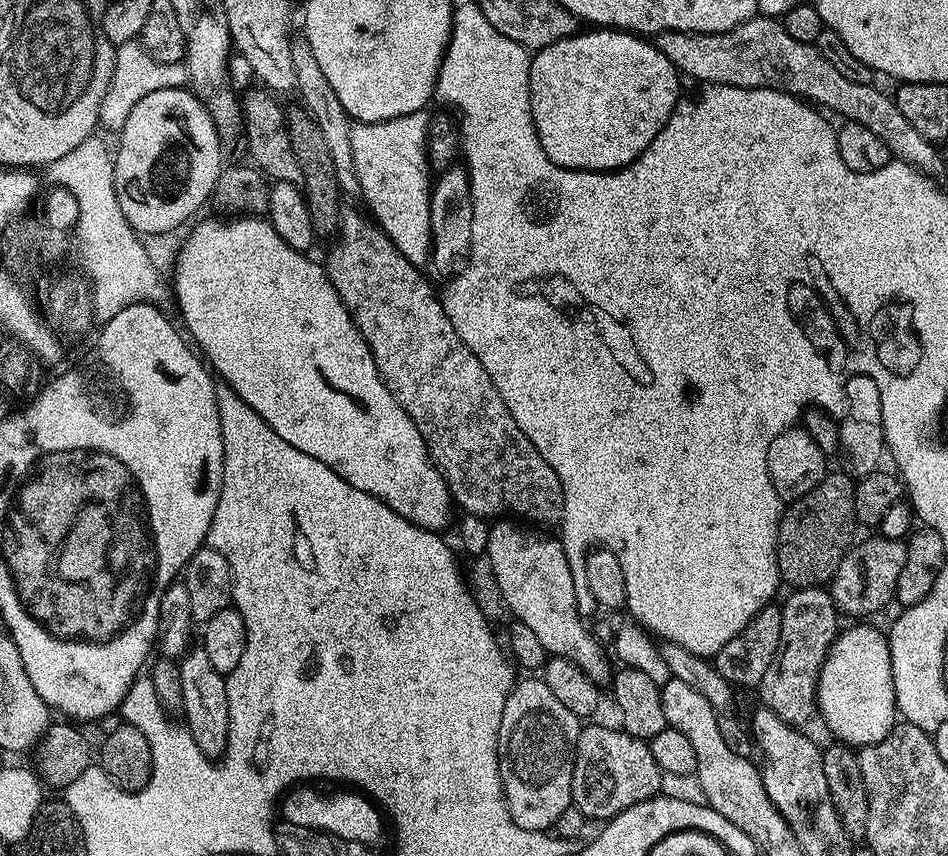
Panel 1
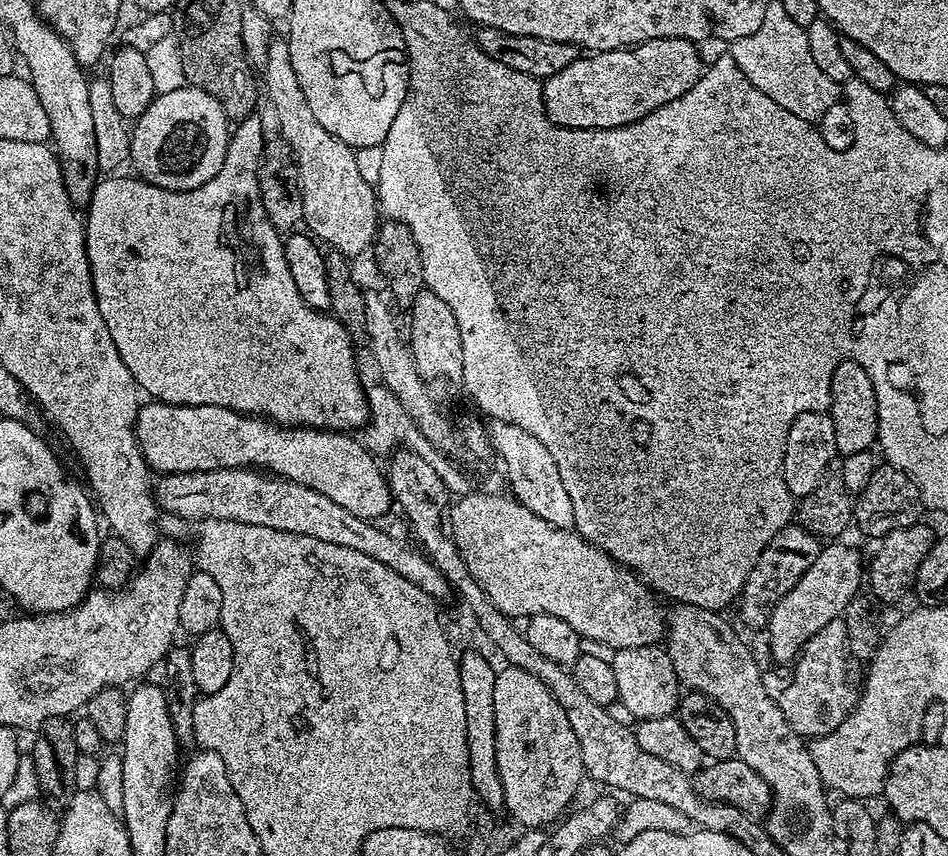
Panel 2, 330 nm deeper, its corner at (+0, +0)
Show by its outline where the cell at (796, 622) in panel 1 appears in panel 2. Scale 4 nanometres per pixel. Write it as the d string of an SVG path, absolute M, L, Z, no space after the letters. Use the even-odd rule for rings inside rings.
M843 619L826 622L826 626L822 626L822 630L818 630L818 634L804 644L791 669L792 681L781 692L775 693L776 705L799 736L829 736L838 730L838 726L842 726L842 722L855 708L858 688L852 685L852 672L848 664L850 653Z

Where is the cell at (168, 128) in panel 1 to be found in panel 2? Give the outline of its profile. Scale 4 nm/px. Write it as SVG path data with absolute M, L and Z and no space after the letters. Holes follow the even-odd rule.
M185 86L156 96L131 125L130 164L150 184L171 192L201 188L224 168L230 121L222 106L206 90Z

